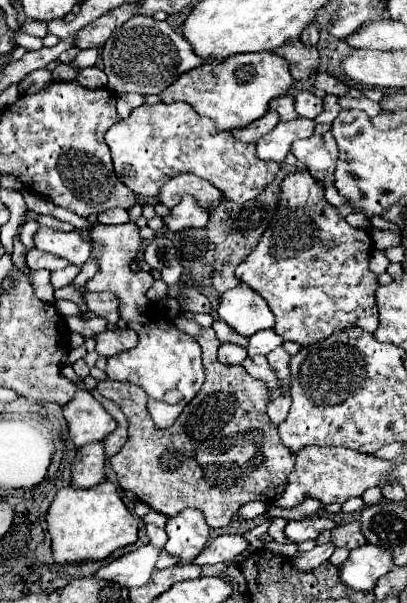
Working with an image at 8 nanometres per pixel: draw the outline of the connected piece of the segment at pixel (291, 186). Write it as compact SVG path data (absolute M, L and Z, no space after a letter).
M306 170L288 174L280 184L280 202L270 226L264 230L258 246L236 266L236 278L258 292L276 316L274 332L284 340L308 346L328 338L334 330L346 326L358 326L366 332L378 328L378 310L374 292L378 288L378 276L368 268L368 260L374 252L374 240L368 230L350 226L334 206L324 198L324 188Z

